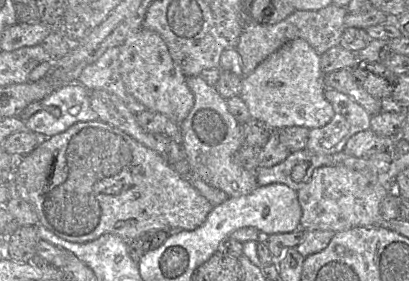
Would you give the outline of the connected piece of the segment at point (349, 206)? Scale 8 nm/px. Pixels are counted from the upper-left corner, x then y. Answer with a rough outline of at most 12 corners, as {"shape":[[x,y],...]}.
{"shape":[[315,169],[297,191],[304,231],[380,226],[375,174]]}

